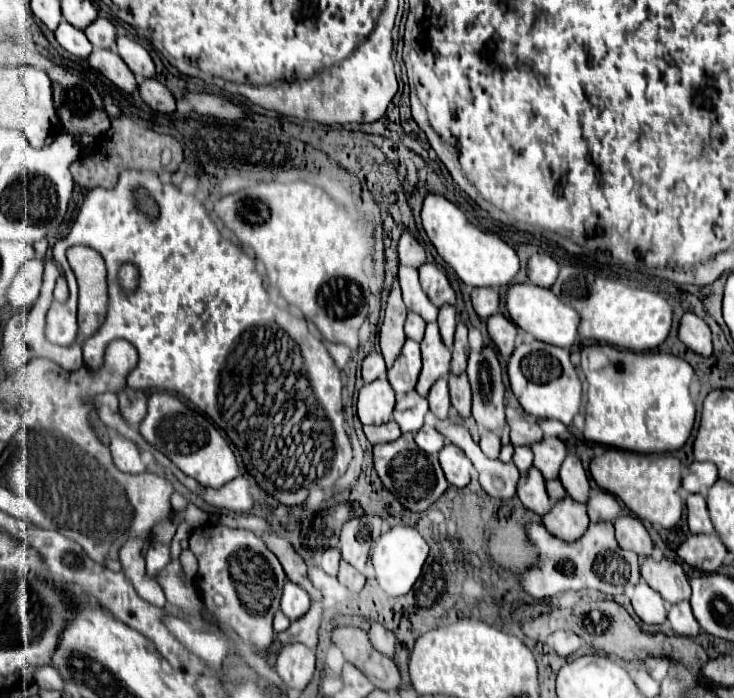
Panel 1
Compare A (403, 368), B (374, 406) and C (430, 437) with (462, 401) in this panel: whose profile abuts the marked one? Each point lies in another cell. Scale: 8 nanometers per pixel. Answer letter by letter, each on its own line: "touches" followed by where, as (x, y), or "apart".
A: apart
B: apart
C: apart

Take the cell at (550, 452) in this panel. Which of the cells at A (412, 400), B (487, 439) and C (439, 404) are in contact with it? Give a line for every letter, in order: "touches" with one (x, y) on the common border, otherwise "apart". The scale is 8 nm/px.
A: apart
B: apart
C: apart

